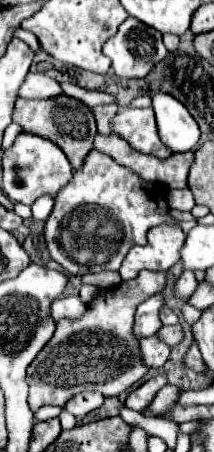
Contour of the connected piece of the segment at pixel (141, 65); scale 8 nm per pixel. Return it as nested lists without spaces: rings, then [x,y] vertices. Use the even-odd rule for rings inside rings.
[[[128,17],[120,25],[116,35],[104,43],[102,51],[112,59],[112,69],[120,77],[146,77],[156,61],[168,55],[162,33],[134,17]]]

